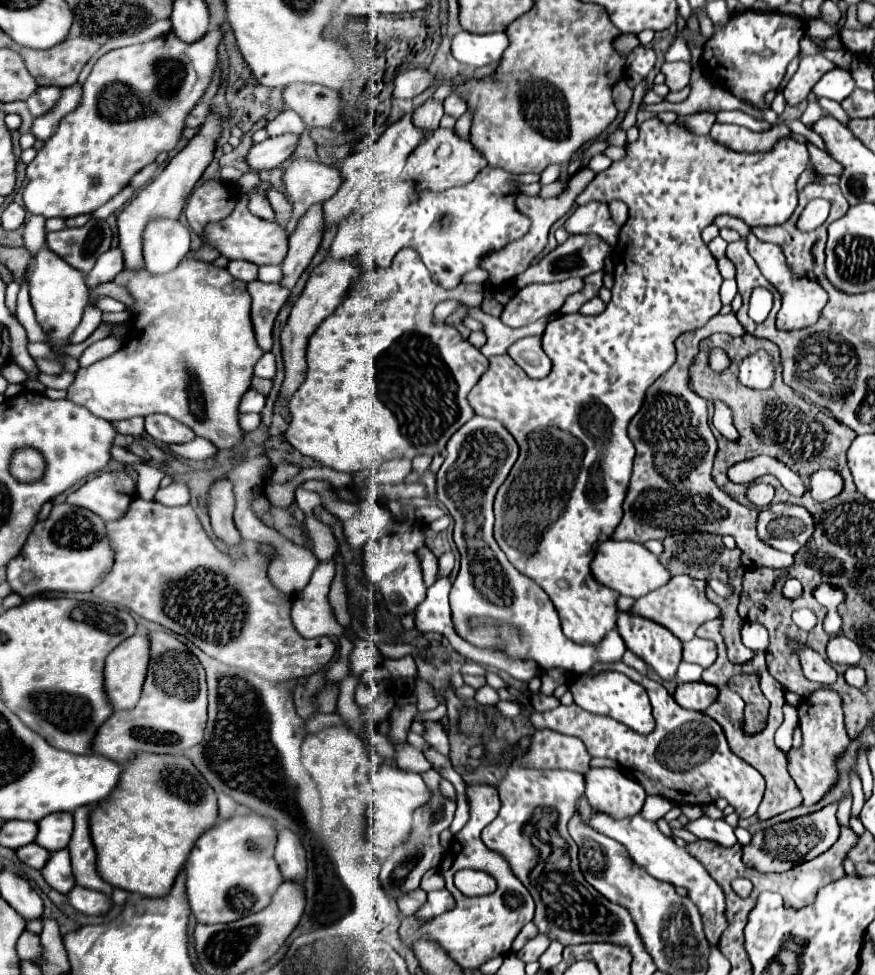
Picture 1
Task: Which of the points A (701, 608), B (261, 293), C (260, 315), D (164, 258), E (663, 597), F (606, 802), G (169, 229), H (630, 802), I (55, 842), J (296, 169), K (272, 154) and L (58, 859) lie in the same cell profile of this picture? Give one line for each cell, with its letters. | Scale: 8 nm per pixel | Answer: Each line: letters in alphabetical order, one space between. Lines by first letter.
A E
B C
D G
F H
I
J
K
L

